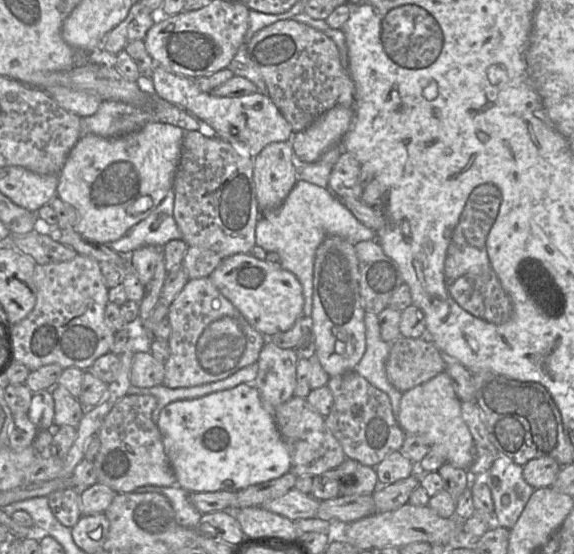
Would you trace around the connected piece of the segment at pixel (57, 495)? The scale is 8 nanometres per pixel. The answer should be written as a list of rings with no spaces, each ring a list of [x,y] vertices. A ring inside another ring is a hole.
[[[58,490],[50,493],[47,498],[52,513],[64,526],[72,528],[82,516],[79,490]]]

